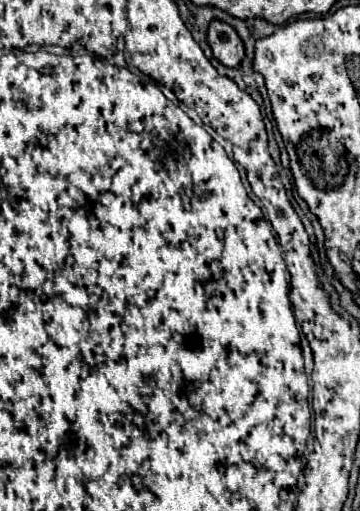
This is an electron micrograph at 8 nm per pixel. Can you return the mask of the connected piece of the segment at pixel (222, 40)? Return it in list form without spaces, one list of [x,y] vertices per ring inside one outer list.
[[[213,20],[207,30],[207,44],[213,56],[225,66],[239,66],[243,58],[243,42],[237,32],[221,20]]]

